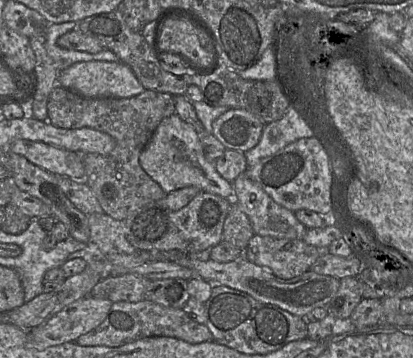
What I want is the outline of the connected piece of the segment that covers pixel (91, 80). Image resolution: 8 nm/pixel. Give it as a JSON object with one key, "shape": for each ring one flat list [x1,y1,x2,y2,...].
{"shape":[[77,62,59,72,59,85,86,98,130,98,145,88,125,63]]}

